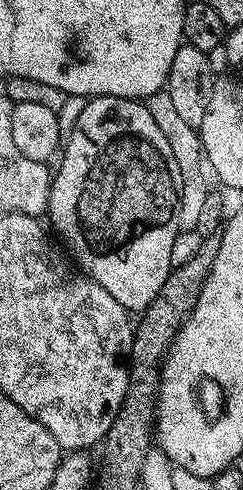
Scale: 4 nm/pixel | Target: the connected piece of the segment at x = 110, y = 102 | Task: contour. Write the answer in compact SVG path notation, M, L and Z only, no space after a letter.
M94 95L88 100L86 109L76 121L75 129L71 130L68 139L64 140L63 150L59 155L60 159L61 164L58 165L57 171L55 167L49 184L47 219L53 222L53 227L61 234L62 241L69 246L70 253L77 258L78 264L76 263L76 266L84 274L97 282L103 289L107 289L107 293L111 293L111 297L115 297L115 301L119 301L119 305L123 305L126 311L130 313L144 311L147 305L151 305L151 301L155 301L155 293L159 293L159 289L163 289L163 281L167 281L169 272L174 268L171 261L172 246L175 245L177 236L182 230L180 225L181 179L179 167L176 165L175 156L171 153L170 146L167 145L166 138L163 137L162 130L156 125L144 102L136 99L124 99L121 95Z

